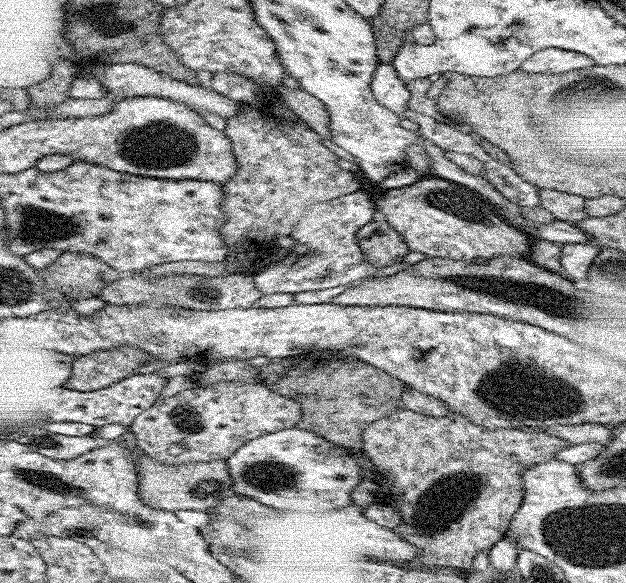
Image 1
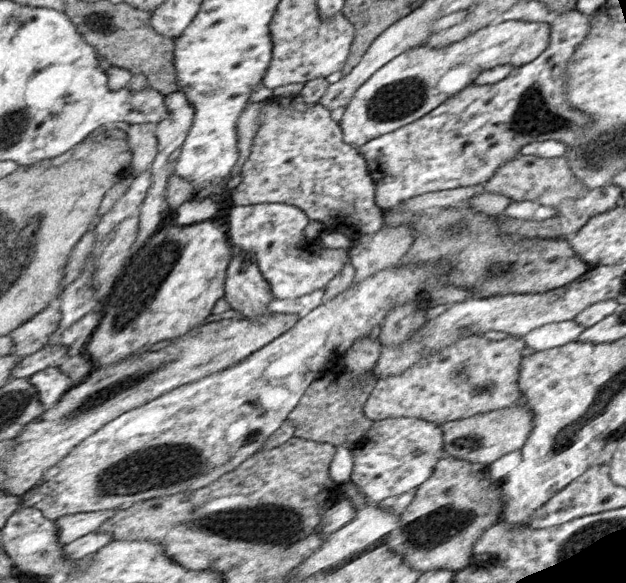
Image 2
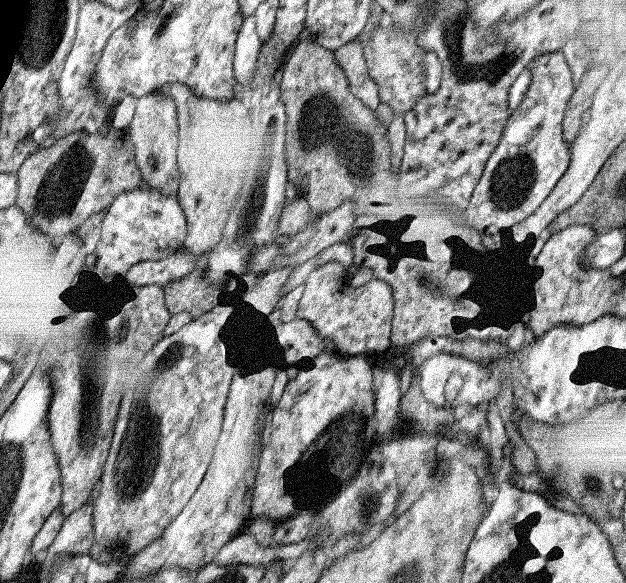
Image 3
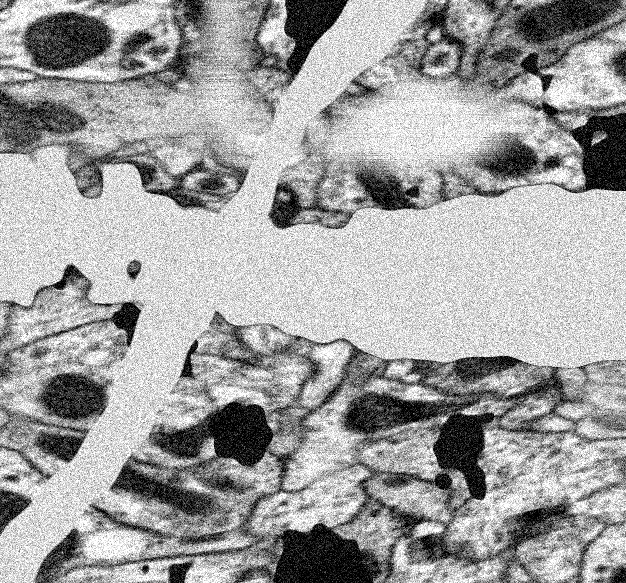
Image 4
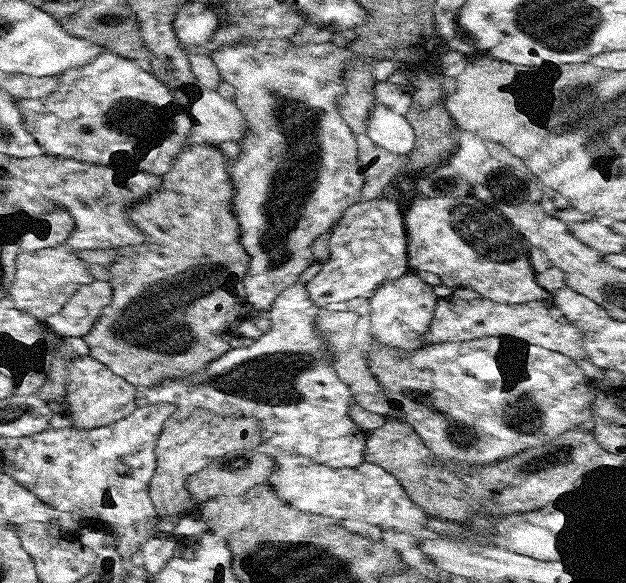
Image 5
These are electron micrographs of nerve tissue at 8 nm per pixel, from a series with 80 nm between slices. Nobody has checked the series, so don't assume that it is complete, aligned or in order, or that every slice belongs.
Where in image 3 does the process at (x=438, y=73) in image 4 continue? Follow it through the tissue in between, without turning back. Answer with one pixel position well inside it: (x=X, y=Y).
(x=606, y=250)

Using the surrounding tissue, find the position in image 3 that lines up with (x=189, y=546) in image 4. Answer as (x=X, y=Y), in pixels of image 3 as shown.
(x=56, y=341)

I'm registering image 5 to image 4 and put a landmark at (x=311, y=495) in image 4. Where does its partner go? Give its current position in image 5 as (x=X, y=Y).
(x=327, y=475)

